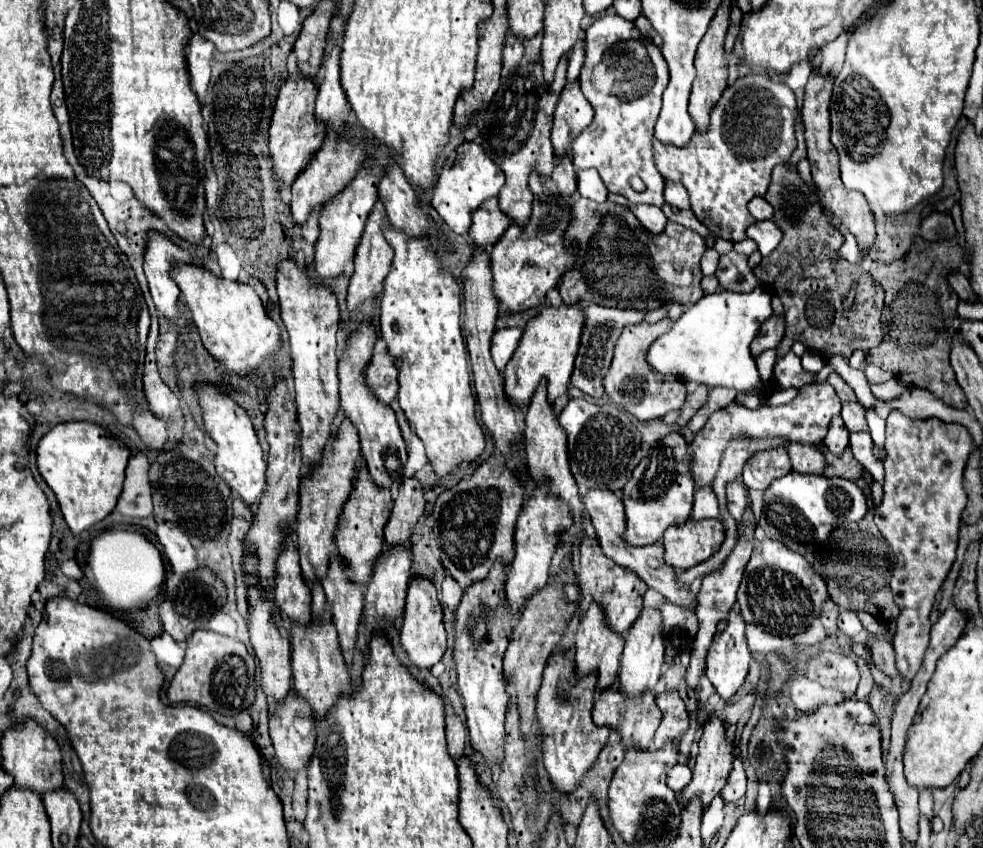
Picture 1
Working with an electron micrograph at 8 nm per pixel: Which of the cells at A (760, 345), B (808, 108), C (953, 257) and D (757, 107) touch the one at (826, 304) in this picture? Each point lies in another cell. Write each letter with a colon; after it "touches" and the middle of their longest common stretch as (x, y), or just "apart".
A: touches (784, 331)
B: touches (822, 206)
C: touches (881, 310)
D: touches (771, 174)

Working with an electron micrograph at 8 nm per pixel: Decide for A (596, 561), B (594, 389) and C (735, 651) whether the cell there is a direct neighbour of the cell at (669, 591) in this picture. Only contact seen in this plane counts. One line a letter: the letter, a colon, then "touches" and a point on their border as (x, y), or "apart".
A: touches (619, 564)
B: apart
C: apart

